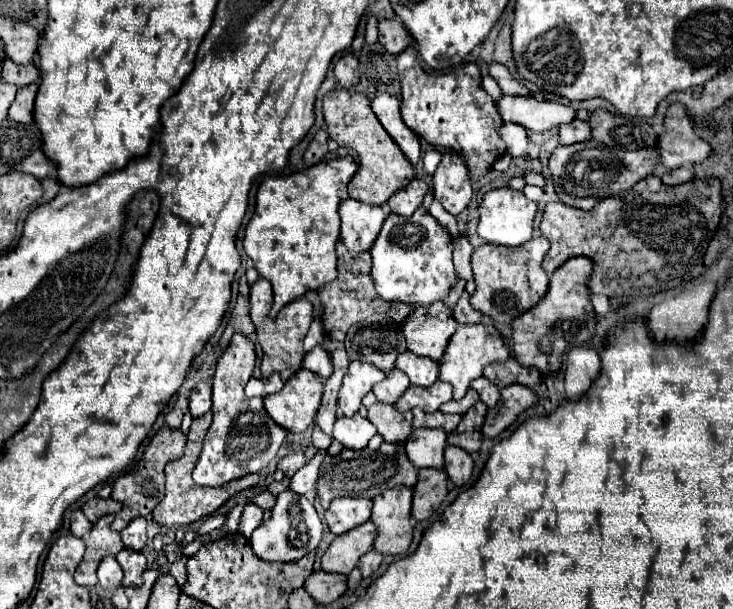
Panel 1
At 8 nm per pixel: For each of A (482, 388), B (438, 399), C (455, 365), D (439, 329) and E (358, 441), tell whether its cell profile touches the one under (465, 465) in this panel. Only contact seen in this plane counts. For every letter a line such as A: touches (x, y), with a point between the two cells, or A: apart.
A: apart
B: apart
C: apart
D: apart
E: apart

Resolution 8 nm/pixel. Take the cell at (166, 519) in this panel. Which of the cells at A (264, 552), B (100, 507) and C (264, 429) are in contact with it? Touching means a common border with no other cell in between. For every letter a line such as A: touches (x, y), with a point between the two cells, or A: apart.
A: apart
B: apart
C: touches (201, 449)

